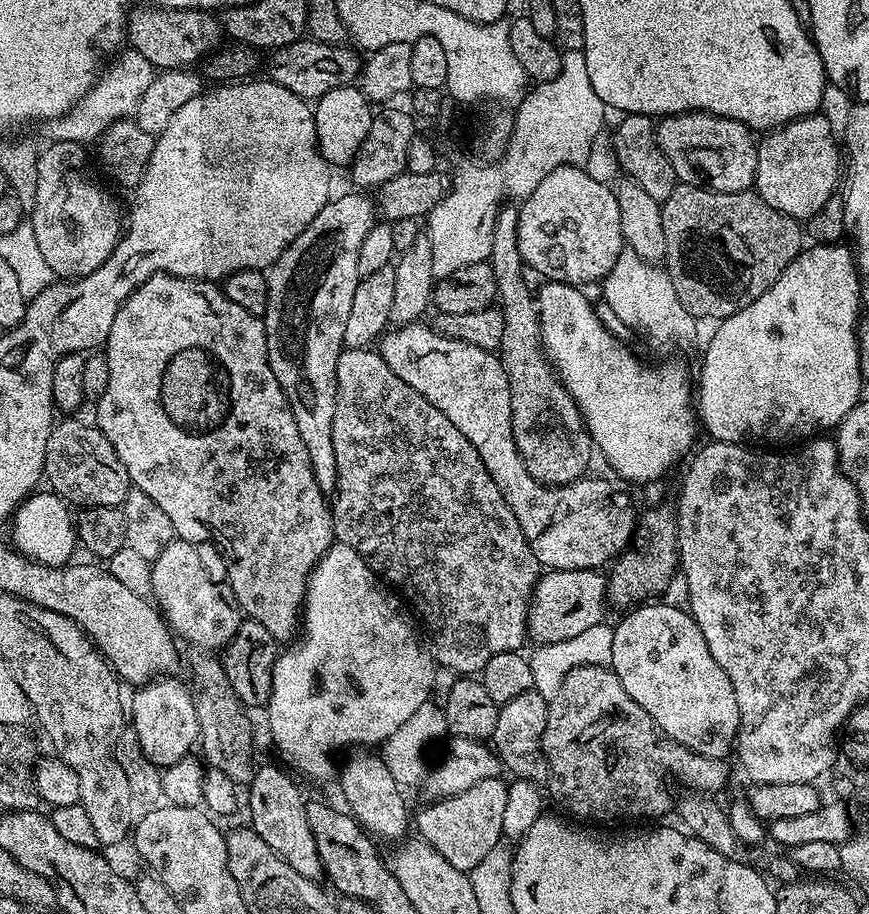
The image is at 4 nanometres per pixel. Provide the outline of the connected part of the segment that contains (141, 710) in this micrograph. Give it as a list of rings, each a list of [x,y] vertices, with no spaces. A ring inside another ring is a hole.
[[[163,675],[139,685],[130,700],[130,728],[136,731],[136,740],[140,743],[140,752],[145,761],[154,764],[160,770],[174,766],[182,758],[186,758],[197,747],[200,731],[198,730],[198,714],[196,713],[196,701],[189,685],[180,680],[174,680],[171,675]]]

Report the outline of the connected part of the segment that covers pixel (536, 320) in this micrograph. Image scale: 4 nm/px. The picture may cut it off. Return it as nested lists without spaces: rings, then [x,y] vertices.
[[[504,206],[497,211],[494,222],[494,234],[492,235],[492,254],[490,263],[496,279],[496,294],[499,307],[504,314],[504,329],[502,330],[502,342],[498,349],[498,355],[506,378],[510,382],[510,414],[512,415],[512,437],[514,446],[518,446],[518,454],[524,463],[524,469],[531,474],[538,483],[545,486],[559,486],[573,484],[576,480],[585,479],[589,475],[588,467],[594,457],[594,445],[592,436],[588,433],[586,422],[576,405],[576,399],[564,389],[564,382],[560,379],[555,368],[548,363],[544,349],[540,343],[540,319],[541,309],[538,300],[532,297],[528,284],[524,281],[526,265],[518,254],[518,218],[519,207]]]

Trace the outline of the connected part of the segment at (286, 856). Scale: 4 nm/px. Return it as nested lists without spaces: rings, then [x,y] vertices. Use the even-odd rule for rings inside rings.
[[[263,764],[257,767],[253,780],[246,785],[248,792],[248,816],[250,826],[274,850],[290,870],[298,870],[302,878],[319,881],[324,876],[322,858],[318,858],[318,846],[314,834],[310,834],[310,822],[306,818],[308,804],[300,793],[300,788],[276,764]]]

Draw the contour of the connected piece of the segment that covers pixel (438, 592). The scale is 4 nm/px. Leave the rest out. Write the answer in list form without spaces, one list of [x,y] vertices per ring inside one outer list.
[[[344,348],[338,358],[336,371],[336,409],[332,419],[332,442],[334,444],[334,462],[336,463],[336,490],[331,501],[332,534],[339,543],[350,546],[350,550],[358,550],[358,554],[370,565],[381,580],[387,582],[407,603],[412,603],[411,611],[420,615],[428,636],[432,639],[430,651],[433,661],[441,669],[453,674],[476,674],[484,669],[486,662],[494,658],[494,654],[503,652],[519,652],[526,644],[528,626],[528,604],[532,600],[532,591],[542,575],[542,565],[534,558],[534,550],[526,542],[522,534],[522,526],[518,526],[518,518],[510,510],[506,498],[502,498],[502,490],[498,490],[498,482],[486,470],[478,450],[438,410],[438,406],[430,406],[418,390],[406,386],[390,366],[380,357],[379,351],[367,348]]]

